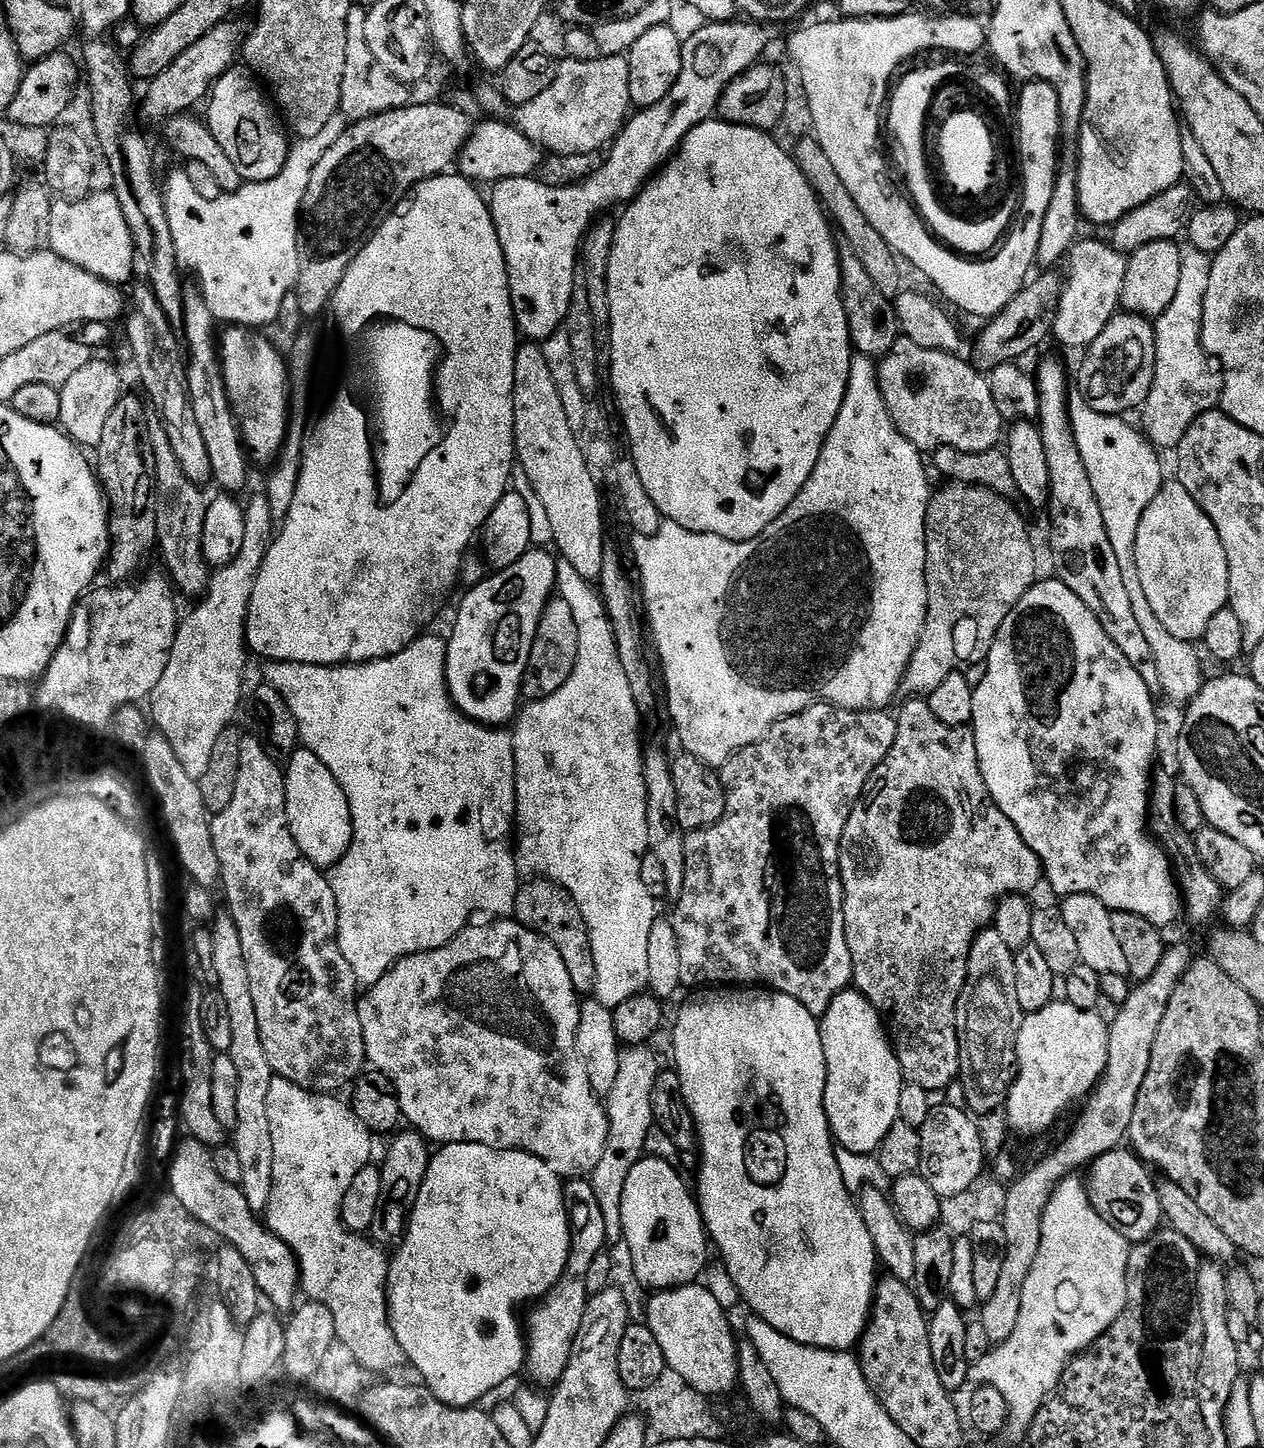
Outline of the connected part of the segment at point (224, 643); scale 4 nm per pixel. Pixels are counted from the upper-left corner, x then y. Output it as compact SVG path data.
M260 494L253 498L244 508L246 518L246 535L242 541L242 550L224 568L215 569L211 573L206 595L188 617L179 621L176 637L172 643L172 653L168 659L166 670L154 686L150 697L150 720L155 731L170 742L174 754L178 754L178 762L182 762L186 774L190 778L200 780L202 774L210 767L210 753L214 751L214 742L233 723L236 711L240 708L240 695L244 692L244 663L250 657L244 638L244 626L248 623L248 607L254 594L254 582L270 545L274 539L274 517L270 514L270 502L267 495Z

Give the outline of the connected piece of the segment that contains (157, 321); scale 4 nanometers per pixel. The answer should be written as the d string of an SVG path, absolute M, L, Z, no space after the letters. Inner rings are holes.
M146 282L139 283L131 285L132 296L130 292L126 321L128 320L128 344L132 347L132 360L136 363L140 384L144 387L143 395L151 407L152 404L156 407L155 415L164 424L166 434L170 438L170 446L174 446L178 466L182 468L186 478L190 478L190 482L197 486L211 485L213 479L210 454L206 451L202 430L198 430L198 421L194 419L194 406L190 406L186 352L182 347L181 337L166 318L162 306L158 306L158 298L152 287Z

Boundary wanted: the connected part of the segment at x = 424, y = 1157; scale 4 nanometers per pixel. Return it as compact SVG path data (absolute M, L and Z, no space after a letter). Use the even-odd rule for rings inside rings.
M415 1130L404 1131L397 1131L391 1137L392 1145L384 1156L384 1164L379 1165L382 1174L382 1198L378 1202L378 1214L374 1214L374 1222L370 1229L373 1241L376 1239L380 1244L392 1244L391 1246L399 1245L408 1230L408 1222L412 1218L412 1207L416 1204L418 1190L422 1190L422 1182L426 1178L430 1159L429 1141Z

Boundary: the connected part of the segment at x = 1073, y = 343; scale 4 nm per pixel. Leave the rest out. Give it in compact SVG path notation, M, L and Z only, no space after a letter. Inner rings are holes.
M1081 239L1066 257L1068 276L1064 280L1064 292L1056 311L1052 336L1064 348L1087 350L1106 330L1112 317L1121 307L1122 286L1126 282L1128 256L1116 251L1111 243Z

